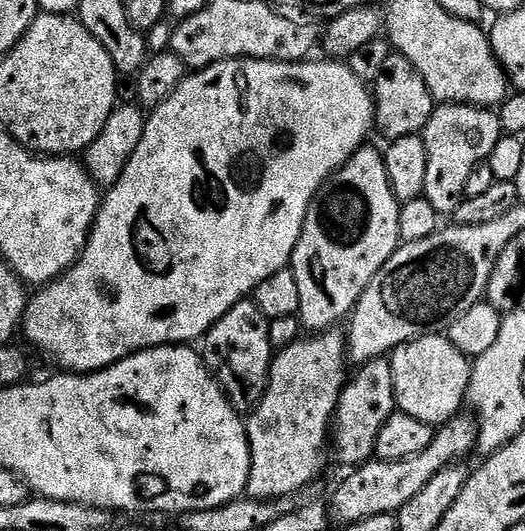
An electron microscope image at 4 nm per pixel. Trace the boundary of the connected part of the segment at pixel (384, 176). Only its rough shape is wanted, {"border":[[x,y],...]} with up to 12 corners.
{"border":[[365,144],[311,202],[289,269],[307,332],[338,327],[399,249]]}

